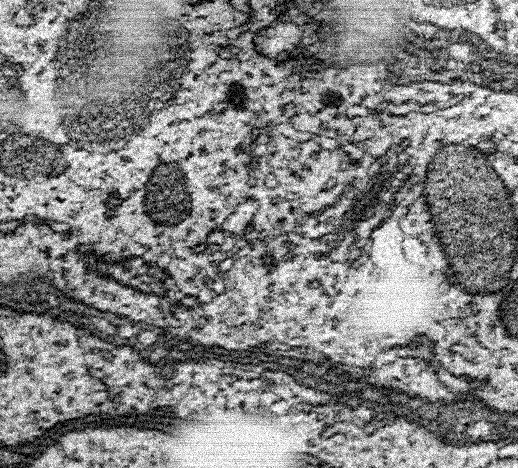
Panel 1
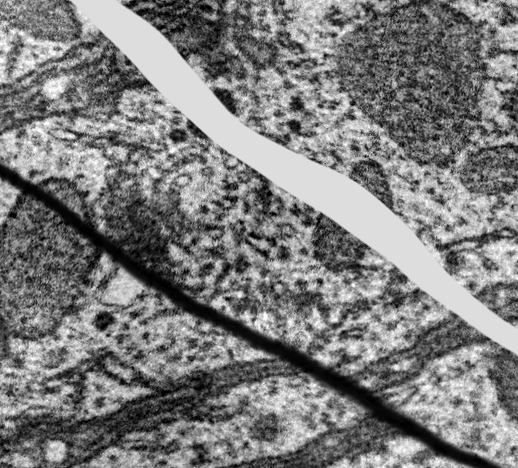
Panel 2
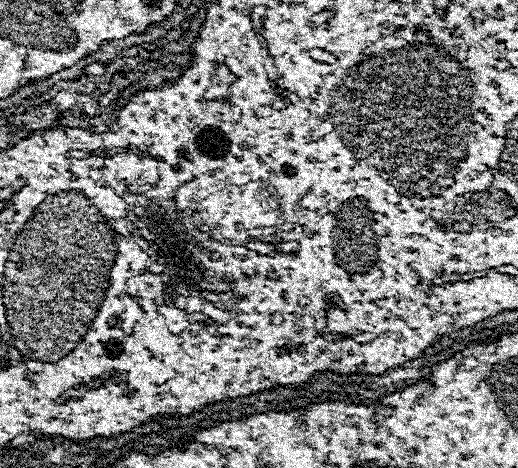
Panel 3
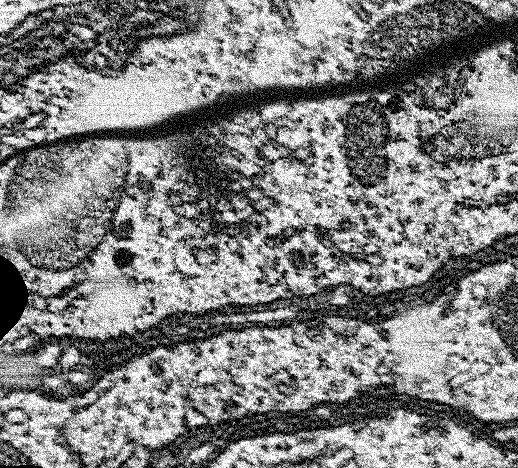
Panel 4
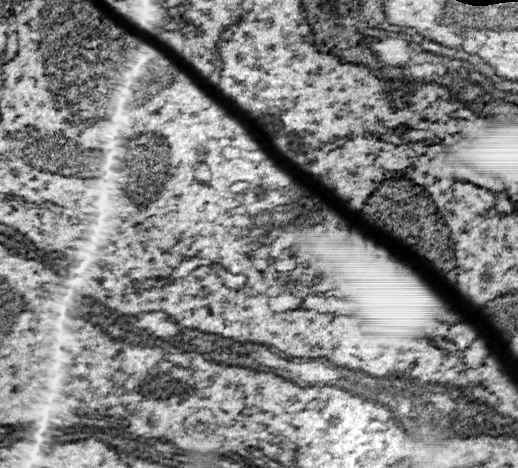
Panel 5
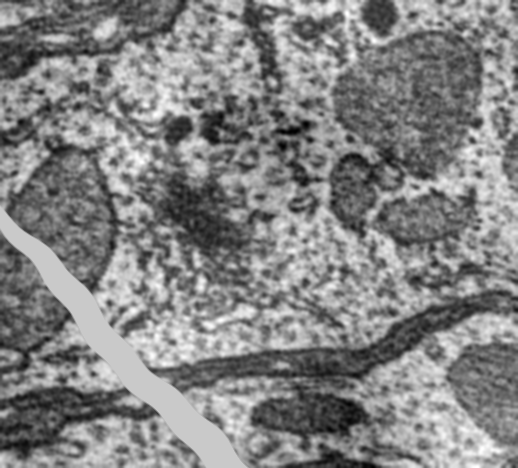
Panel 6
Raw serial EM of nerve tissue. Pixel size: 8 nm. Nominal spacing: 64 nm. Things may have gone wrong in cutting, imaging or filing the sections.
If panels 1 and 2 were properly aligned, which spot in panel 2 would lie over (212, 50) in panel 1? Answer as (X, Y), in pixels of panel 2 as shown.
(319, 63)

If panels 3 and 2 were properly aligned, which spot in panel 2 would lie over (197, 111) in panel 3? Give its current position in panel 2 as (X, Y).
(208, 67)

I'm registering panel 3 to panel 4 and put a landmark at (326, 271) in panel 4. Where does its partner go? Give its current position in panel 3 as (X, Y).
(313, 352)

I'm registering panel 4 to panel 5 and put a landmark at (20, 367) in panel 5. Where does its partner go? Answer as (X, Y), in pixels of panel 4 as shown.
(474, 365)

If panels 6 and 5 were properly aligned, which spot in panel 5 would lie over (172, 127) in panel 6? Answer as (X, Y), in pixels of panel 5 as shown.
(303, 138)

